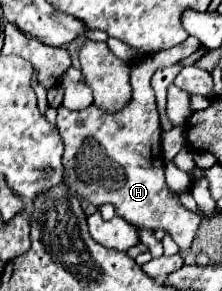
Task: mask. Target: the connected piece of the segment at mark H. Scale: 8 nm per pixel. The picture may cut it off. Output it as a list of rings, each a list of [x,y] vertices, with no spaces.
[[[188,37],[182,45],[160,51],[136,63],[130,75],[132,99],[114,115],[96,109],[96,105],[90,105],[84,111],[70,111],[62,105],[56,109],[56,125],[64,141],[64,183],[70,187],[70,191],[96,207],[104,203],[114,205],[116,215],[134,227],[152,231],[163,229],[178,243],[180,251],[188,251],[198,231],[200,217],[190,213],[164,183],[164,155],[160,145],[162,127],[150,79],[156,69],[190,57],[198,47],[200,39]]]

